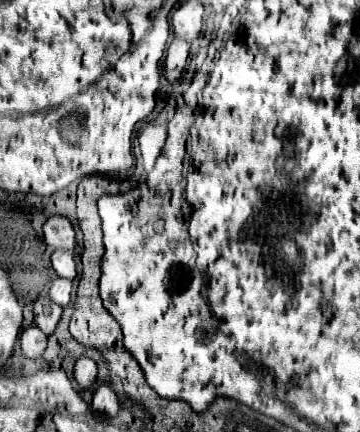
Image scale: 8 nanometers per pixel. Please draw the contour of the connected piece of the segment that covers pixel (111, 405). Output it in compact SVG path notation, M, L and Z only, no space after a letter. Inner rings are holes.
M107 384L97 386L93 394L93 410L105 412L107 416L115 416L119 412L119 398Z

